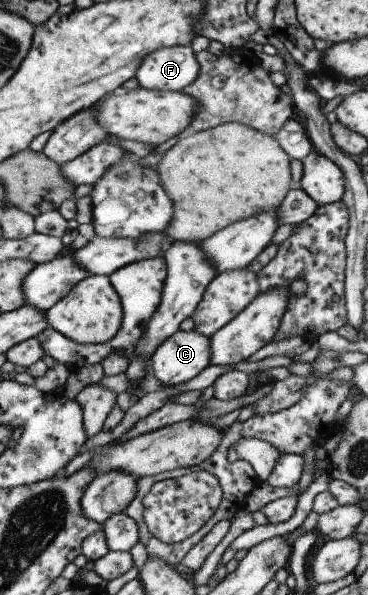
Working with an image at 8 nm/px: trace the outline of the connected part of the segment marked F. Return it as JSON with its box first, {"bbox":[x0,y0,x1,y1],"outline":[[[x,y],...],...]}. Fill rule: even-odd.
{"bbox":[136,45,201,91],"outline":[[[176,45],[153,52],[144,59],[136,78],[153,91],[181,91],[198,80],[201,64],[190,45]]]}

